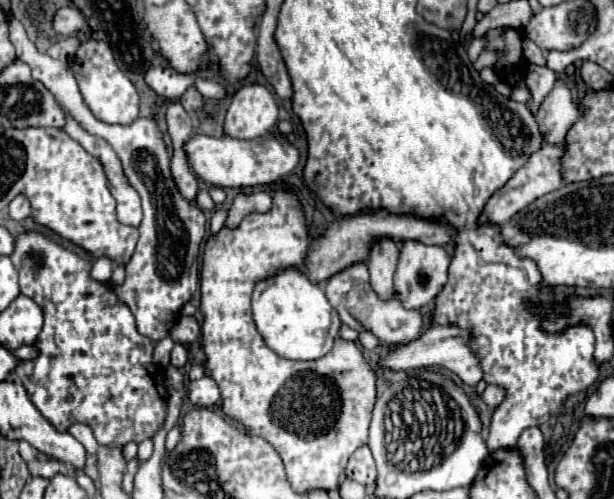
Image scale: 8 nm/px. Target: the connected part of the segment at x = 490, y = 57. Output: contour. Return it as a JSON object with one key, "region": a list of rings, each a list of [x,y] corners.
{"region":[[[483,50],[481,54],[479,54],[479,58],[473,62],[473,68],[477,70],[477,72],[481,72],[483,68],[491,68],[495,62],[499,60],[499,54],[495,54],[495,52],[491,52],[491,50]]]}

